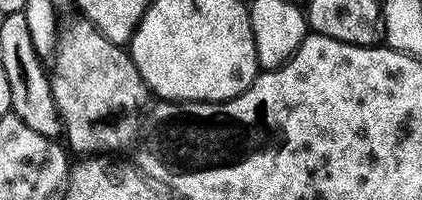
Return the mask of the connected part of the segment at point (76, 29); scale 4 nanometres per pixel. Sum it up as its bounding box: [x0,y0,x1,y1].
[50,21,153,156]

